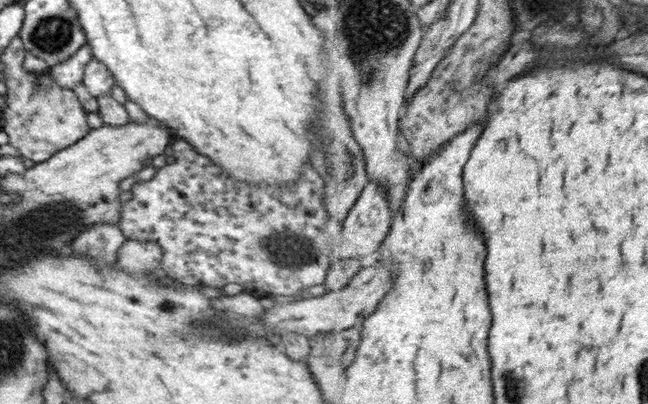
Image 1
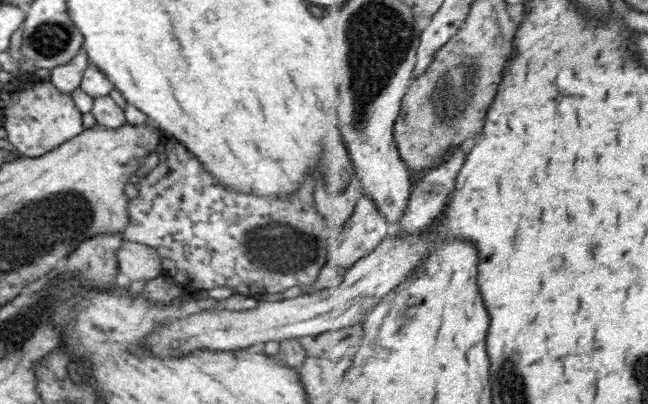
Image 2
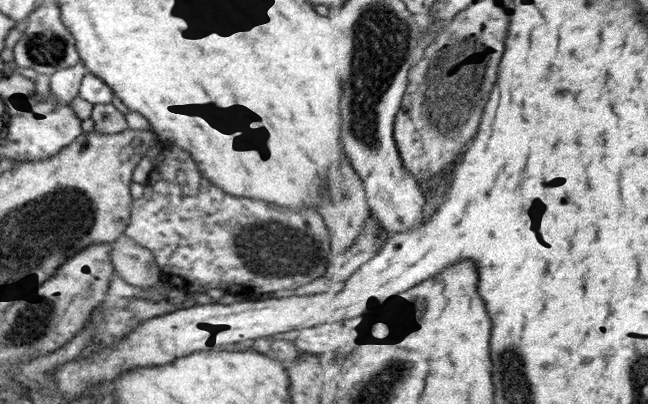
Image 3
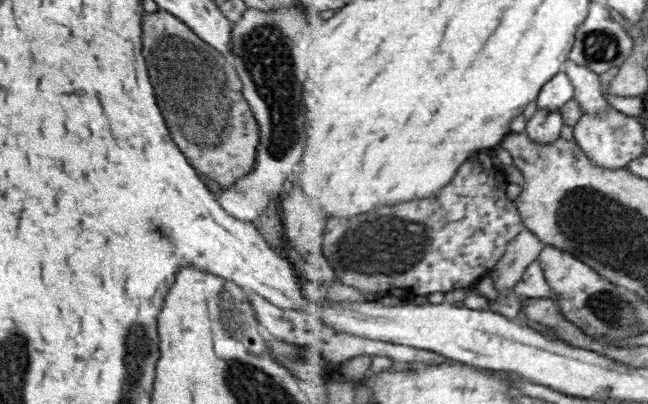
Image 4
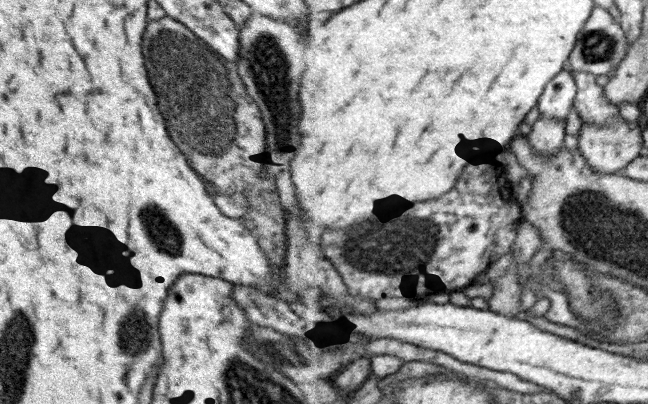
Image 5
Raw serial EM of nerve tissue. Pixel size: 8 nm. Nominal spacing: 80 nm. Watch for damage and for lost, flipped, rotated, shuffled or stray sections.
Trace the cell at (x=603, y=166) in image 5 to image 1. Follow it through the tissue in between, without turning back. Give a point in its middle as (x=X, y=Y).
(x=39, y=118)

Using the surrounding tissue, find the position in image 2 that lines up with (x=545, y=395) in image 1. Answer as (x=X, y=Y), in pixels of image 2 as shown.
(x=542, y=395)

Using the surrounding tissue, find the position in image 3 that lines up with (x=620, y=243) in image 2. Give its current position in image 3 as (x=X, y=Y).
(x=626, y=249)

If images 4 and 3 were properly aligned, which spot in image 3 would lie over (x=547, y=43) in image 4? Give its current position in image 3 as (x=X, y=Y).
(x=100, y=48)

